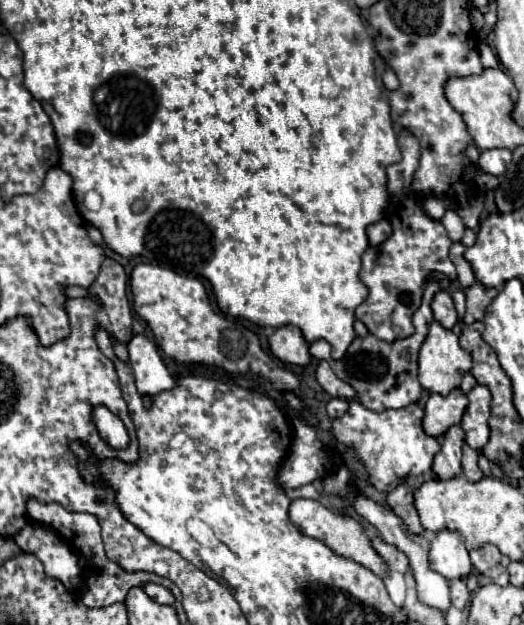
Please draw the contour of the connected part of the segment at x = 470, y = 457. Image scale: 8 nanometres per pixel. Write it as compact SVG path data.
M464 444L462 448L462 470L464 470L464 476L470 480L470 482L478 482L484 474L482 470L478 468L478 452L472 450L468 444Z

